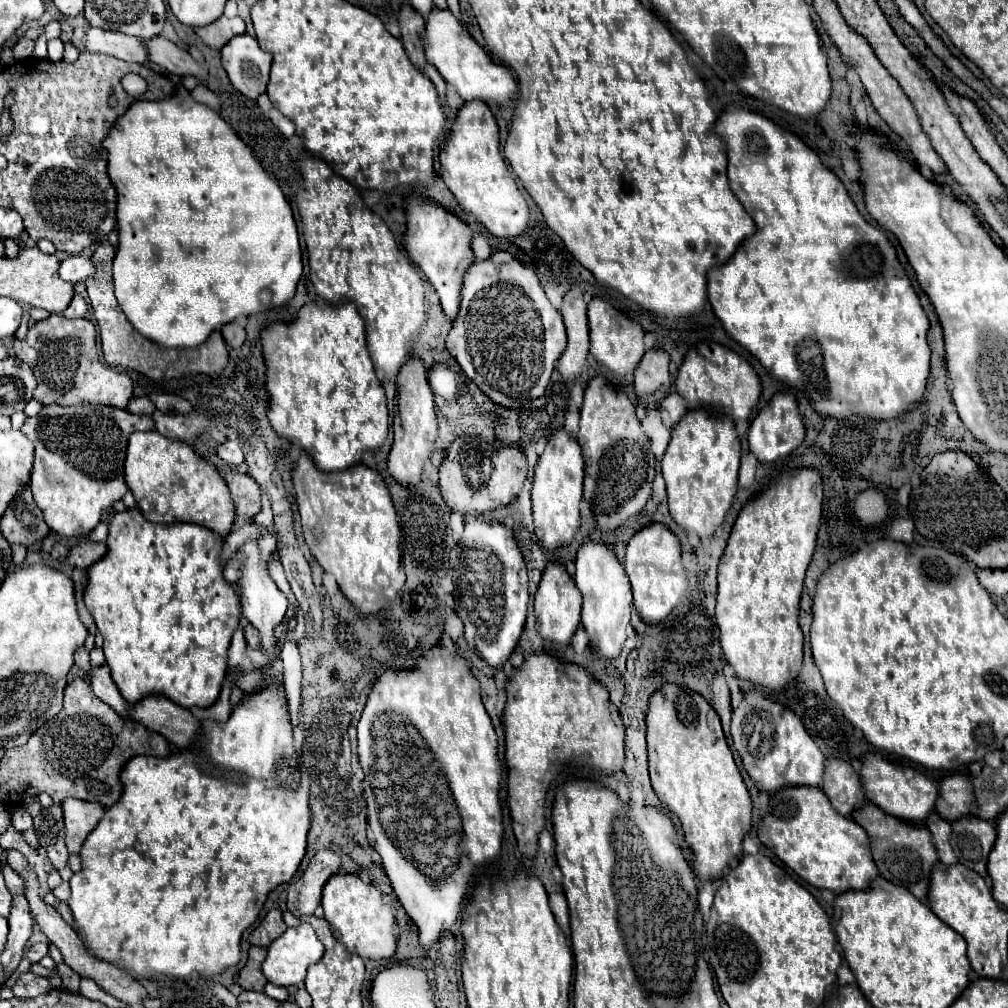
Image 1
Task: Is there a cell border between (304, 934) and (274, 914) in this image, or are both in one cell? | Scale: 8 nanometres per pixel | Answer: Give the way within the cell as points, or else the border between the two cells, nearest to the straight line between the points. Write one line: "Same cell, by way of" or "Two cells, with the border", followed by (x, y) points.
Two cells, with the border (266, 948), (269, 947), (269, 945), (271, 945), (271, 943), (273, 943), (275, 939), (278, 939), (288, 928)

